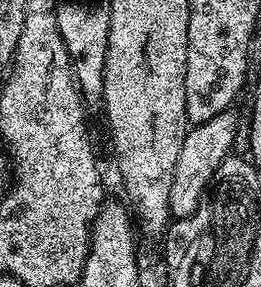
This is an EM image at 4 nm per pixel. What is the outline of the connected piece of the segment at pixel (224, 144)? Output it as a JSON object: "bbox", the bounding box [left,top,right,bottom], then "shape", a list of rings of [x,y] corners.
{"bbox":[170,108,241,220],"shape":[[[229,108],[214,116],[214,120],[206,120],[206,124],[192,126],[189,129],[186,140],[182,140],[182,152],[178,152],[178,164],[174,164],[174,176],[170,186],[170,208],[173,219],[187,220],[198,208],[204,191],[212,182],[214,172],[218,172],[222,160],[233,153],[240,120],[241,115],[235,109]]]}

